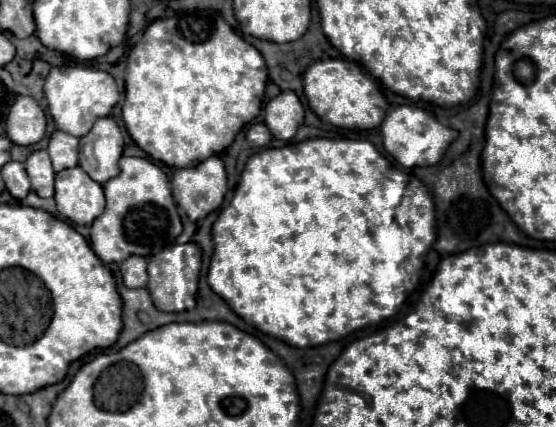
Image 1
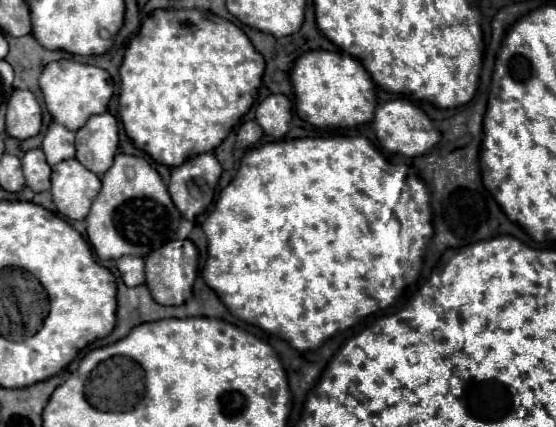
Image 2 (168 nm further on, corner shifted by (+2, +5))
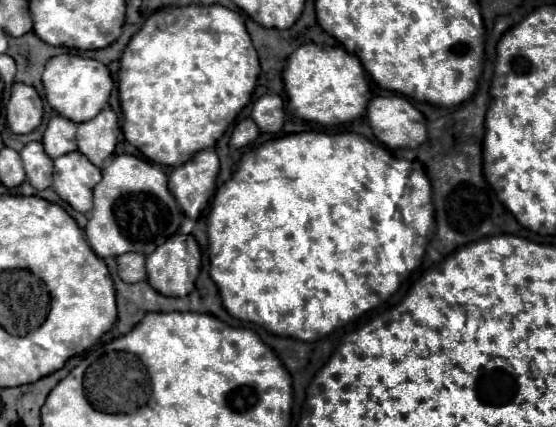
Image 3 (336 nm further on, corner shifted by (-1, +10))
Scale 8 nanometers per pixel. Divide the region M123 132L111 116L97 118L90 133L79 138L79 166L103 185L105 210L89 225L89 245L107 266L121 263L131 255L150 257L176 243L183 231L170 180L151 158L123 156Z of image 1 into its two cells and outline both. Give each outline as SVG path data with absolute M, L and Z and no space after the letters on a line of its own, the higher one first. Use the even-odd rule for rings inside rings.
M111 116L97 118L90 133L79 138L79 166L98 184L104 185L119 174L119 161L123 156L123 132Z
M122 156L118 176L103 185L105 210L89 225L89 245L107 266L121 263L131 255L150 257L176 243L183 231L170 180L151 158Z

